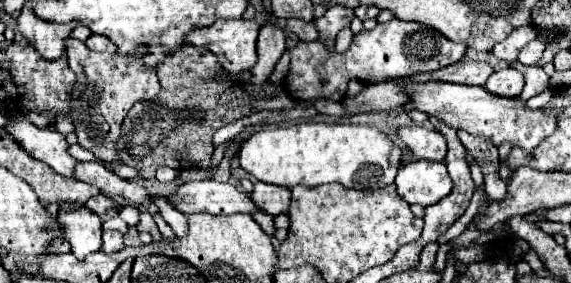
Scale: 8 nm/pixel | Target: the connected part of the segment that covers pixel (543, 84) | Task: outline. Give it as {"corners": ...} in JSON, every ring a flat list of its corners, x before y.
{"corners":[[514,62,512,66,518,68,518,70,524,74,524,82,526,82,526,84,524,84,524,90,522,90,520,96,518,96,518,98,522,98,524,102,526,102,528,98,544,92,544,90,550,86,550,84,548,84,548,76,546,76,546,72,544,72,542,68,538,68,538,66,522,66,520,62]]}

